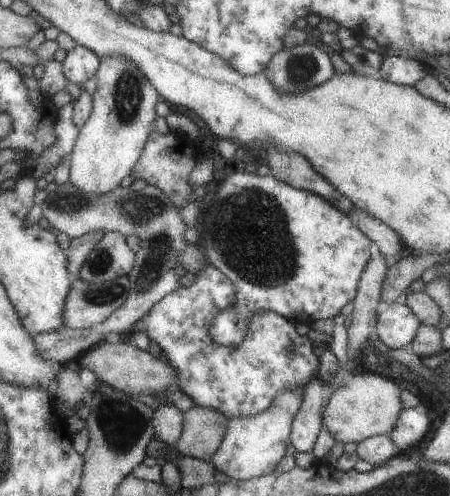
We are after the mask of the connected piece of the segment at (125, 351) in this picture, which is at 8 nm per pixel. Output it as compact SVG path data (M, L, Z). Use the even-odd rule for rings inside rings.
M102 341L83 352L76 363L83 368L88 368L97 376L100 383L106 383L113 386L115 389L122 392L133 394L151 394L155 395L158 392L174 388L179 389L177 384L177 372L167 360L158 360L148 351L138 349L134 343L119 341L113 344L112 342Z

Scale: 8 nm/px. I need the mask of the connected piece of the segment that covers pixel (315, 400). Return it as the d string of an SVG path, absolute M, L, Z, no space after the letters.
M316 377L303 388L300 408L291 424L289 442L296 452L308 452L313 449L323 426L322 404L324 404L326 388Z

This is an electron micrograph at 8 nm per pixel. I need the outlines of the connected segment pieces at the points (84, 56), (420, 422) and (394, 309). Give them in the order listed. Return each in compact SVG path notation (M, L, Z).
M77 44L66 53L62 72L68 81L82 86L90 77L94 77L100 59L93 50Z
M420 404L415 407L405 407L398 417L396 426L388 434L404 454L404 450L416 446L416 442L420 442L428 430L430 430L428 410Z
M394 302L377 314L374 332L388 348L404 349L412 342L420 325L418 317L406 306L406 303Z

